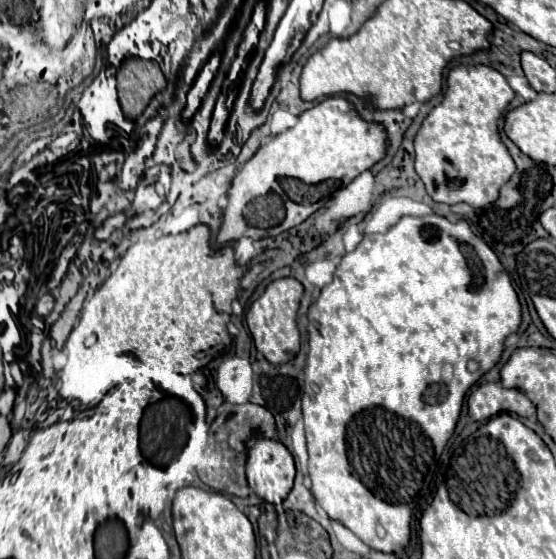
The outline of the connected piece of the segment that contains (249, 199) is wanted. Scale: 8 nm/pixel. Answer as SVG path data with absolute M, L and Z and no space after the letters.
M336 95L320 101L312 109L304 111L292 129L284 131L278 137L272 137L266 145L258 149L258 153L248 163L242 165L228 191L228 207L224 209L224 223L218 233L218 243L238 241L242 235L248 235L256 241L286 232L288 227L284 223L286 205L282 205L280 199L282 187L278 185L278 177L288 175L304 183L342 179L348 185L362 171L370 169L374 163L384 159L386 149L388 149L388 135L384 125L364 121L346 97Z

